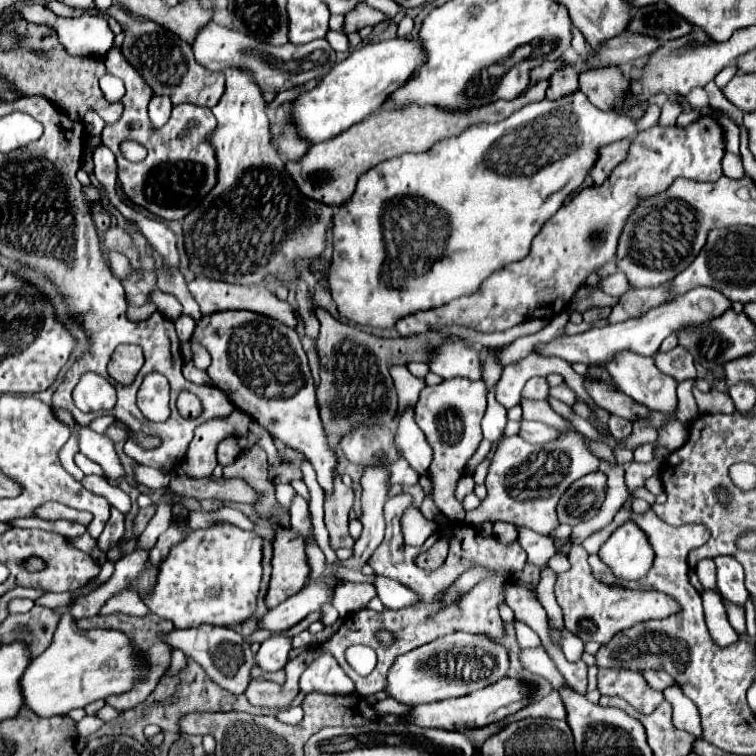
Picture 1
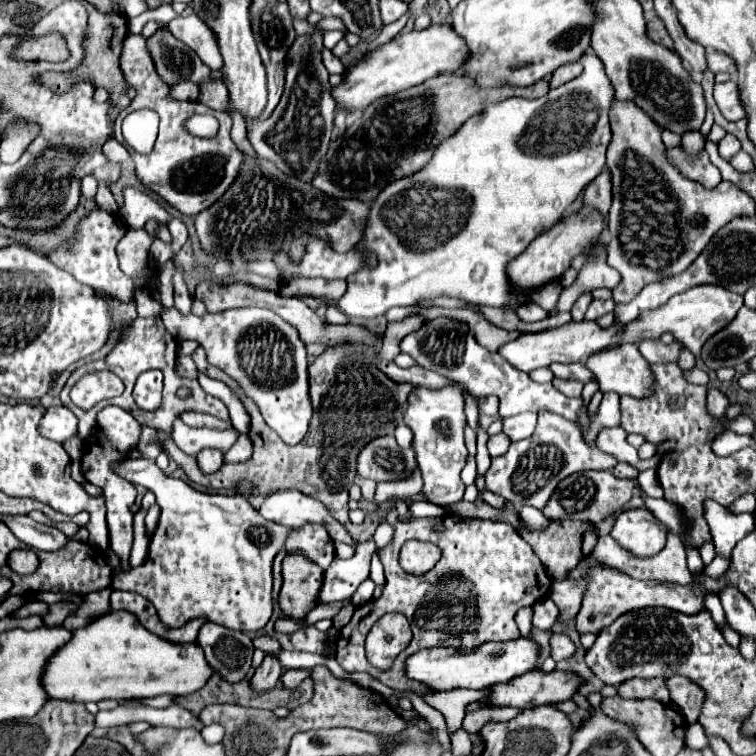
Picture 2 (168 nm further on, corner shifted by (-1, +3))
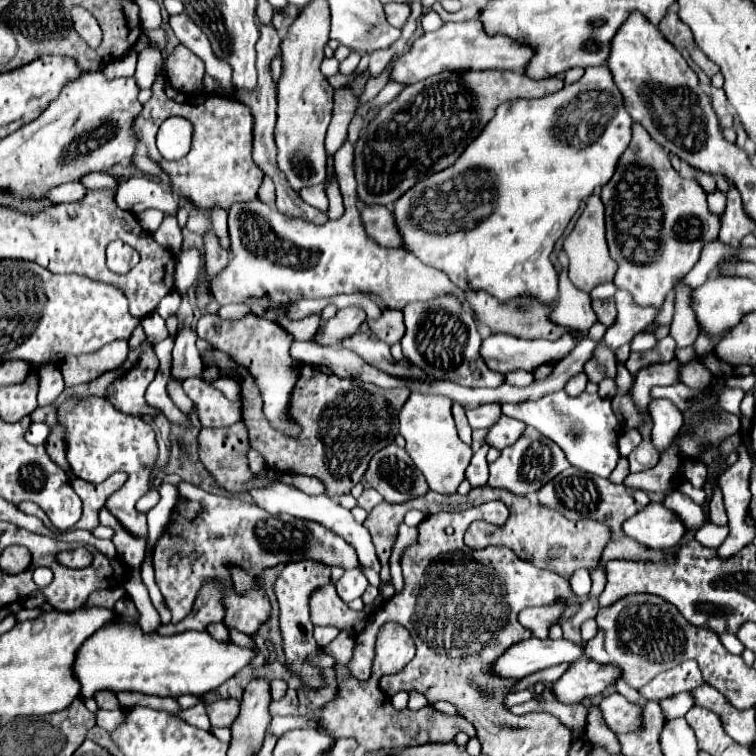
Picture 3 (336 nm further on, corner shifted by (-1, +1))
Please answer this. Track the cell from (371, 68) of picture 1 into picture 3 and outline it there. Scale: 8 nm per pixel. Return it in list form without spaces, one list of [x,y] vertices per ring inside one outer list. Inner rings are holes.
[[[467,20],[467,22],[447,22],[435,32],[423,34],[407,54],[403,54],[391,72],[391,80],[401,84],[415,84],[423,78],[429,78],[433,74],[441,74],[443,70],[515,70],[525,72],[527,64],[533,60],[535,48],[521,44],[509,36],[497,34],[489,36],[483,30],[483,24],[479,20]]]

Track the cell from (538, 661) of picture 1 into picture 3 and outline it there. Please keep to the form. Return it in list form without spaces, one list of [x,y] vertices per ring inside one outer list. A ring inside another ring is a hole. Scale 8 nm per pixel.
[[[597,706],[589,708],[585,738],[591,742],[591,746],[601,746],[601,748],[605,748],[609,754],[621,754],[621,744],[619,744],[617,736],[611,734],[611,732],[603,726],[603,722],[599,722],[599,708],[597,708]]]

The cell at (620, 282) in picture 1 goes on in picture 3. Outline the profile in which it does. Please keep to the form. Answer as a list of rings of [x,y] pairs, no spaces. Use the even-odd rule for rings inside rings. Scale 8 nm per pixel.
[[[593,196],[591,200],[587,200],[587,208],[579,216],[573,232],[563,242],[563,250],[569,256],[569,280],[573,282],[575,288],[579,288],[583,292],[591,292],[595,286],[613,280],[613,276],[617,272],[617,264],[613,262],[613,258],[609,256],[609,250],[607,250],[603,202],[599,196]]]

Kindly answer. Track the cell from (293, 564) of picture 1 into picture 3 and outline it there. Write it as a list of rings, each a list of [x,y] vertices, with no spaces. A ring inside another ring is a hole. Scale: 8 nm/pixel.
[[[333,584],[323,586],[319,594],[311,596],[311,620],[317,626],[335,626],[339,630],[363,630],[367,624],[367,614],[349,608]]]

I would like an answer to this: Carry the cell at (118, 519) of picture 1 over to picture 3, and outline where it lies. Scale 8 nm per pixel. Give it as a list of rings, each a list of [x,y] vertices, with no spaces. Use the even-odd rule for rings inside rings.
[[[89,396],[85,400],[65,400],[57,408],[57,420],[65,428],[65,456],[77,478],[109,478],[111,472],[117,470],[129,474],[127,484],[123,484],[123,488],[109,498],[109,510],[131,534],[147,538],[147,516],[139,512],[135,504],[143,494],[151,490],[151,472],[159,454],[153,428],[143,418],[123,414],[107,398],[99,396]]]

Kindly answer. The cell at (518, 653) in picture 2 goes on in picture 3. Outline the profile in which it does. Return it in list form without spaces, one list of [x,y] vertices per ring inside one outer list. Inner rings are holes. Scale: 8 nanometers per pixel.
[[[529,638],[527,642],[517,642],[495,662],[495,674],[499,676],[513,676],[513,678],[523,678],[529,676],[537,670],[557,666],[557,664],[573,664],[575,660],[583,658],[583,646],[585,644],[575,644],[571,640],[539,640],[539,638]]]

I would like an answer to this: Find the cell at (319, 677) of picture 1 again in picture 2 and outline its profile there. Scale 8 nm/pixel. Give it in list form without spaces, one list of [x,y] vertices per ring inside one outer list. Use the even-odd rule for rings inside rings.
[[[287,670],[281,678],[285,688],[297,688],[305,678],[311,676],[311,670]]]

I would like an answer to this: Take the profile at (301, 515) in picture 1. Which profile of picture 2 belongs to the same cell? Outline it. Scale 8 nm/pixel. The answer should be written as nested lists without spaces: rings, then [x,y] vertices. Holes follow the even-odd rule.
[[[305,524],[291,532],[285,542],[285,548],[287,552],[303,552],[303,556],[319,564],[323,570],[327,570],[331,560],[335,558],[331,536],[325,532],[323,526],[317,524]]]

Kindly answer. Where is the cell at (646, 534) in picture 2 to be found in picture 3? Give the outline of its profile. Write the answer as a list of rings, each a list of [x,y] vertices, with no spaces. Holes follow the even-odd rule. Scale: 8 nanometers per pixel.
[[[651,502],[623,522],[623,532],[647,548],[669,550],[681,544],[687,530],[673,510]]]

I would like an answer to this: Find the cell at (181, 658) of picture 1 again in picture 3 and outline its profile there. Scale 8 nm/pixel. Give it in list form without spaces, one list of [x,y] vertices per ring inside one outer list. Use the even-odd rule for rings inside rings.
[[[131,598],[117,600],[115,610],[123,614],[123,622],[103,626],[99,634],[93,634],[79,648],[79,658],[75,658],[75,676],[79,678],[83,698],[95,696],[97,690],[133,690],[171,698],[183,694],[203,696],[219,688],[251,660],[249,648],[241,648],[231,640],[215,640],[207,630],[187,630],[175,636],[143,634],[139,622],[131,622],[131,618],[139,618]]]

